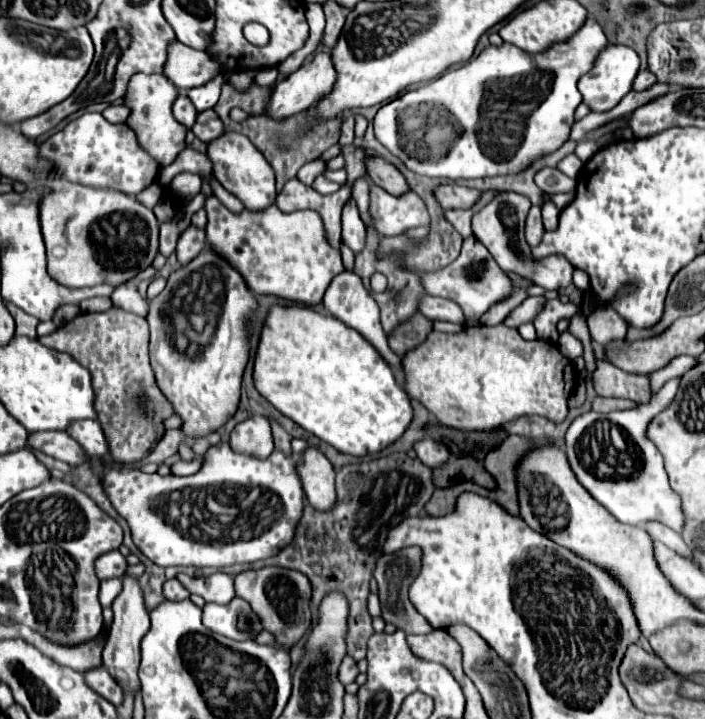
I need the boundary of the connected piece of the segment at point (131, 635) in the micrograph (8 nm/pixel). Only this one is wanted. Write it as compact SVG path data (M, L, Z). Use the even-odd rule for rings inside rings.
M123 577L123 591L113 601L111 609L113 609L113 625L109 629L107 643L103 647L103 667L113 675L113 679L117 679L117 683L121 685L121 689L123 689L125 695L127 693L137 695L137 691L141 689L141 681L137 677L139 661L141 661L139 643L141 643L143 635L149 631L149 613L145 609L143 595L141 595L137 579Z

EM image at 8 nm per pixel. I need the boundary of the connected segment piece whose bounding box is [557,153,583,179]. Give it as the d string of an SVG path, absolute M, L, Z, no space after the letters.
M571 153L571 155L567 155L567 157L563 157L561 161L559 161L559 165L557 165L565 175L569 175L569 177L577 177L579 175L579 171L581 171L581 167L583 167L583 163L579 161L579 157L575 155L575 153Z

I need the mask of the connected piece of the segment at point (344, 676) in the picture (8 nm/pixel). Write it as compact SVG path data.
M347 657L347 659L341 661L341 667L339 667L339 679L341 679L343 685L353 683L355 677L357 677L357 673L359 673L359 671L357 671L357 665L355 665L355 661L353 661L351 657Z

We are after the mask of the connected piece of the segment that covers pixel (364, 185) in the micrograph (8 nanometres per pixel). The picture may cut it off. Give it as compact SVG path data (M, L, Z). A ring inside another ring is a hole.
M359 177L359 179L355 179L355 183L353 183L353 195L351 195L355 201L357 201L357 205L359 205L359 211L361 211L361 219L365 221L365 223L371 223L371 217L369 217L369 213L367 213L367 207L369 207L369 181L367 181L367 177Z

